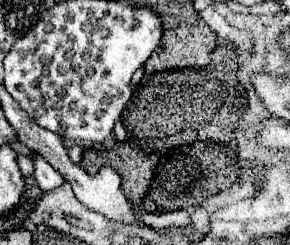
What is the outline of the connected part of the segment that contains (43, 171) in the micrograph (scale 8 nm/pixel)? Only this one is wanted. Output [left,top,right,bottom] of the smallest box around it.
[34,155,66,193]

